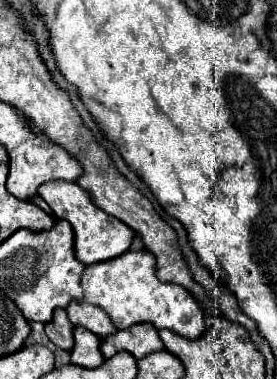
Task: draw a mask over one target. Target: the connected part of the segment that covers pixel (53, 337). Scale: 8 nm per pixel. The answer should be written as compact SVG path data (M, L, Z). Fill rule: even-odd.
M64 309L54 311L54 319L50 323L46 323L46 335L56 347L60 347L64 351L72 349L72 345L74 345L74 325L70 325L70 319L66 317Z

